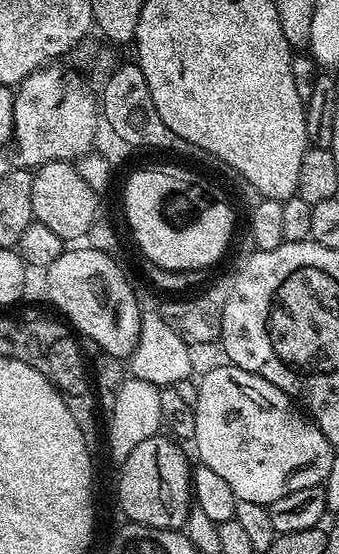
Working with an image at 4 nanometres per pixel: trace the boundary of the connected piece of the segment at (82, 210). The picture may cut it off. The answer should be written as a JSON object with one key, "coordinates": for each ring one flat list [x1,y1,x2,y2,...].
{"coordinates":[[70,161,49,162,34,168,31,179,34,221,57,232,64,243,74,243,74,238,86,239,97,224,95,213,99,210,100,195,79,175,78,169]]}

